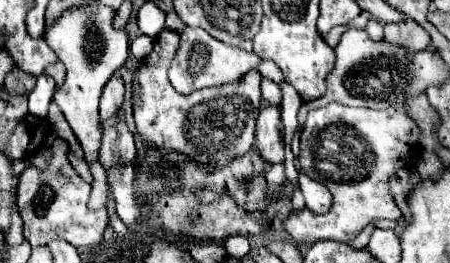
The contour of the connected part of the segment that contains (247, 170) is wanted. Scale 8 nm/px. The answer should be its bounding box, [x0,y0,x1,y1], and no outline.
[230,148,264,180]

